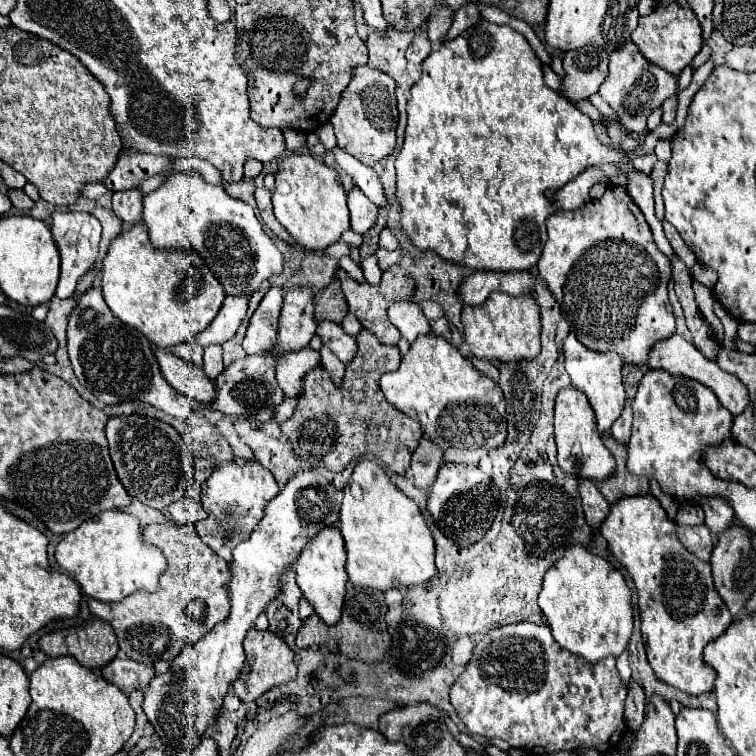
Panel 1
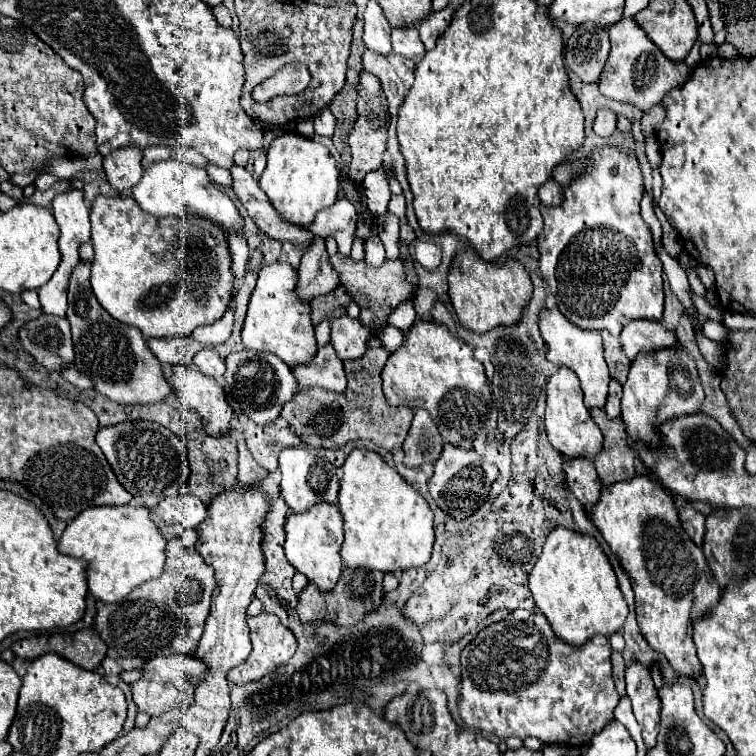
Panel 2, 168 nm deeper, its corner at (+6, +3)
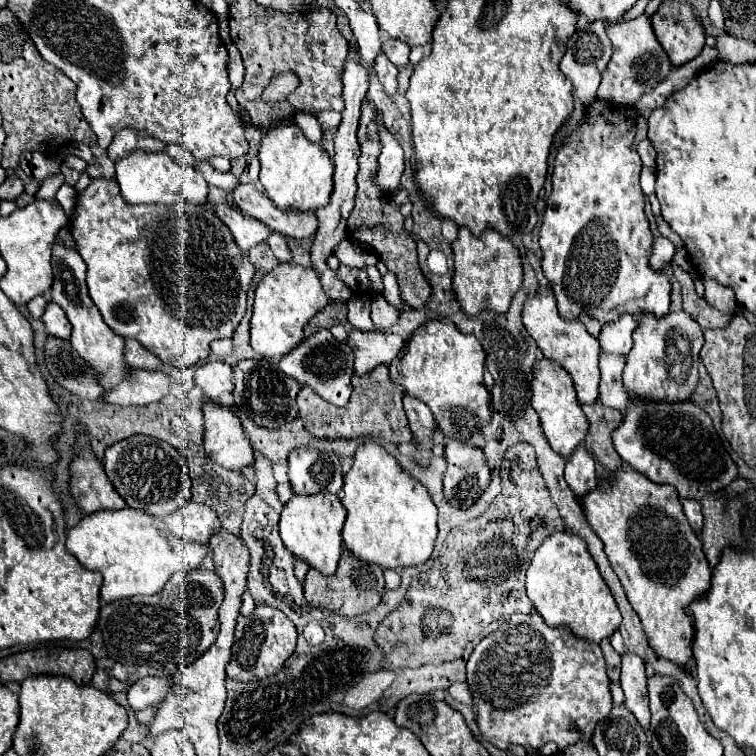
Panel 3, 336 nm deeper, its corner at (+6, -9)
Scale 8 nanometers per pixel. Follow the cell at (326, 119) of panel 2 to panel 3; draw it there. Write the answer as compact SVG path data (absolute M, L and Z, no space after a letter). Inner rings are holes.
M329 110L329 112L319 112L319 114L317 114L317 120L319 120L319 126L323 128L323 132L327 132L327 130L335 132L337 126L341 124L341 114L339 114L339 112L333 112L333 110Z

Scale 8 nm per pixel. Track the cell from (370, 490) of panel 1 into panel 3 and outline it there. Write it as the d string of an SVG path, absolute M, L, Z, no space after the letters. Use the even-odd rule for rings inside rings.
M367 440L355 452L353 466L343 480L341 504L347 508L343 542L355 558L391 570L421 566L431 558L437 536L437 508L425 486L401 472L397 460L383 446Z

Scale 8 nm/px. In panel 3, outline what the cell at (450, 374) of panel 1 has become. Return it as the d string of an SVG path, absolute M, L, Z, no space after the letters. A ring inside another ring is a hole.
M429 320L413 332L401 356L389 364L389 376L405 388L407 396L431 408L437 428L447 438L469 442L493 416L489 392L483 384L483 362L485 352L475 336L459 334L451 320Z

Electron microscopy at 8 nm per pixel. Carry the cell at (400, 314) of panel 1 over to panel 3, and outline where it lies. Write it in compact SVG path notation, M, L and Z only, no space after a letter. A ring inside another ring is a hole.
M383 296L373 300L373 304L371 304L371 320L379 330L387 330L387 328L395 326L399 322L399 316L401 316L401 312L395 306L391 306Z

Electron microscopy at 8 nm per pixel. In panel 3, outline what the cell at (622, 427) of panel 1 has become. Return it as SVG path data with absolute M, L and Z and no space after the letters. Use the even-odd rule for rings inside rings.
M601 352L599 368L601 368L601 384L599 384L601 404L607 406L607 408L617 408L617 410L625 412L627 396L625 396L625 388L623 388L623 382L621 382L625 358Z

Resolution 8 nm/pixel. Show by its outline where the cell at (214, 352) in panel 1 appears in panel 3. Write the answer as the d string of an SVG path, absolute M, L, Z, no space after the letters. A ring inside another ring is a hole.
M205 360L203 364L195 366L195 384L211 400L223 392L233 392L231 366L219 360Z

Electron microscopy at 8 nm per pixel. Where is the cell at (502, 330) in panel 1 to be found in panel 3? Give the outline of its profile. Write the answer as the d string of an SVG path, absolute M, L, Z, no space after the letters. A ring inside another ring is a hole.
M459 228L459 238L453 242L453 254L455 254L453 290L463 314L471 318L481 314L483 310L505 314L511 306L513 296L523 284L521 258L519 252L513 248L511 240L495 230L485 230L485 234L477 238L467 228Z

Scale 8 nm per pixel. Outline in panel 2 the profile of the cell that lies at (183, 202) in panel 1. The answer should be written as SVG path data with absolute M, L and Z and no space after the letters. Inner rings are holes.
M175 158L153 162L143 168L143 176L137 186L131 190L133 198L139 202L139 206L153 214L153 216L177 216L177 214L191 214L191 216L205 216L223 230L235 228L237 232L243 228L243 218L237 212L237 206L231 202L229 196L225 196L221 190L217 190L215 184L211 184L205 170L195 168L191 164L179 162Z

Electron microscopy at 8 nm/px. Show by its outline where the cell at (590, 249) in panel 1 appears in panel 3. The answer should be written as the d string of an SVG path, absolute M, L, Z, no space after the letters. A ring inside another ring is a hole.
M595 100L583 118L583 126L557 150L551 176L553 192L547 198L539 244L543 250L541 268L553 288L563 320L577 320L581 314L587 314L601 324L611 324L625 312L647 312L655 318L669 314L669 278L649 266L653 234L643 212L645 194L639 186L641 160L633 148L633 140L635 120L629 118L627 108L615 108L613 104Z

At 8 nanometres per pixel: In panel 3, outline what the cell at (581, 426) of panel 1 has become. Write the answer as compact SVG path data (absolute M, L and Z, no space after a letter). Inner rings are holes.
M541 360L539 366L535 368L535 378L533 378L533 398L531 404L535 412L539 412L539 420L545 430L545 438L551 444L551 448L561 454L563 458L569 458L577 446L581 446L589 434L589 422L577 402L575 396L575 386L571 382L571 376L551 360Z

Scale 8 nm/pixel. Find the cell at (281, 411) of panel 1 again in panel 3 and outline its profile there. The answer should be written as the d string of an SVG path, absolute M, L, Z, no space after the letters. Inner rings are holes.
M321 330L313 334L311 338L305 338L289 356L283 356L279 362L279 368L297 380L301 386L313 388L323 400L345 406L351 396L351 376L353 376L353 352L347 348L345 342L339 342L331 336L329 330Z

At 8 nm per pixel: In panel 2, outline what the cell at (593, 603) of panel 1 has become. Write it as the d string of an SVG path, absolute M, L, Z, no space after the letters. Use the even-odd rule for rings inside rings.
M555 528L549 532L541 556L529 572L529 590L553 632L573 646L585 644L595 634L615 634L627 618L627 602L607 556L593 536L577 530Z

